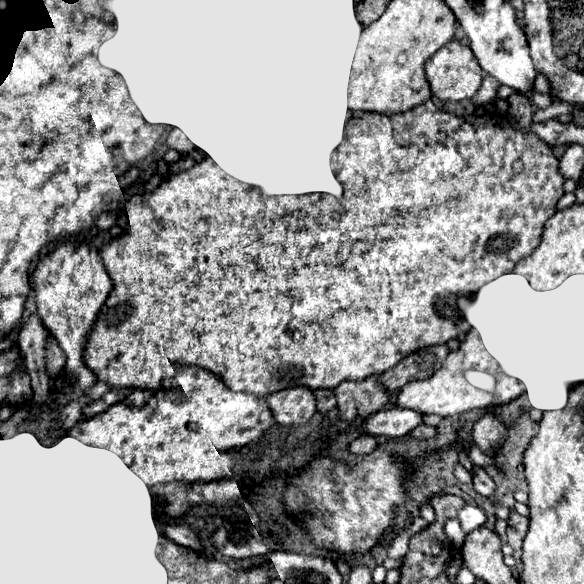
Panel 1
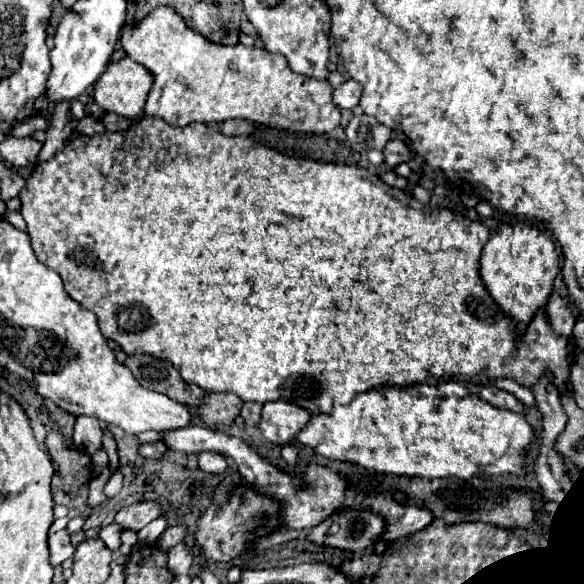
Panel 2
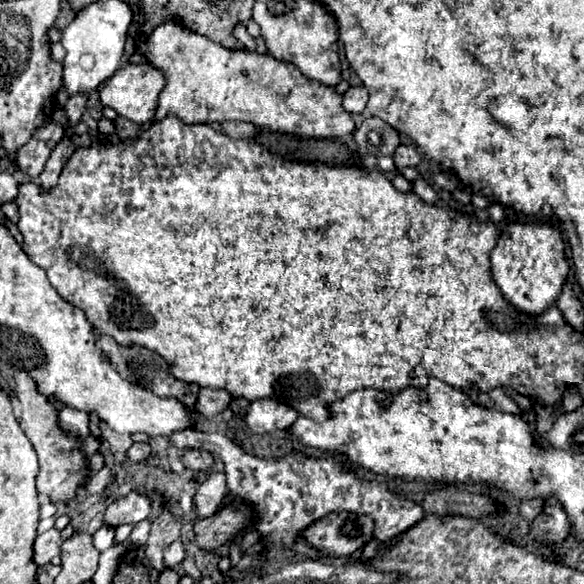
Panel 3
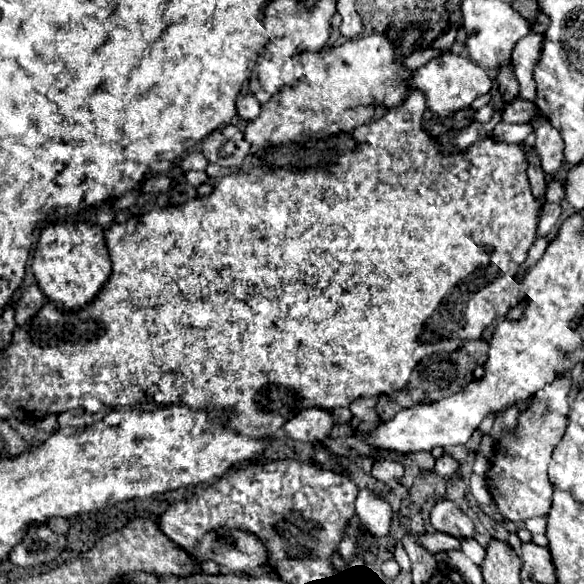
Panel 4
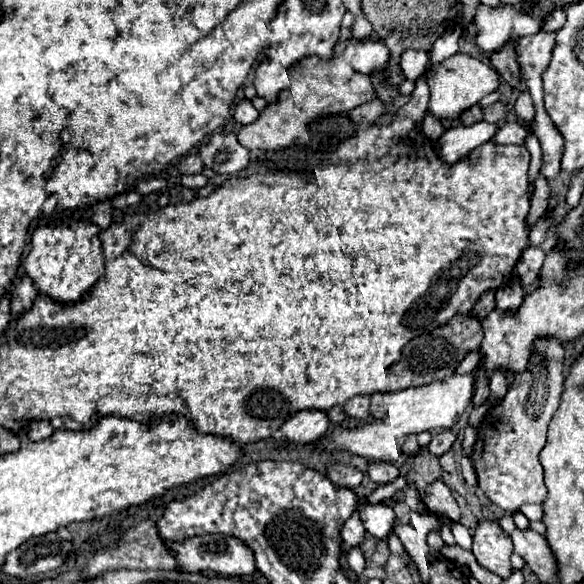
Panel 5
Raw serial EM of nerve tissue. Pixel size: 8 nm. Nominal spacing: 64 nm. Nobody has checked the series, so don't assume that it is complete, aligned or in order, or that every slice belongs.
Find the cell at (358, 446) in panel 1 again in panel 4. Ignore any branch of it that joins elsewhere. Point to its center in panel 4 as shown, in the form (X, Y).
(384, 470)

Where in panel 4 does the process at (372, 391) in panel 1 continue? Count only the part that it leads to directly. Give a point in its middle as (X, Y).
(364, 409)

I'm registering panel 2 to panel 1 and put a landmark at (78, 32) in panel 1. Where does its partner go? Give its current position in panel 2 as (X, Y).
(499, 45)

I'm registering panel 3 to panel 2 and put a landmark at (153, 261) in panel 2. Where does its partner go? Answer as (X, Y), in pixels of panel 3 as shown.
(143, 258)

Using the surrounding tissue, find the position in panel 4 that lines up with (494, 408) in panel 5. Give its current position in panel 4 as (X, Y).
(504, 426)

